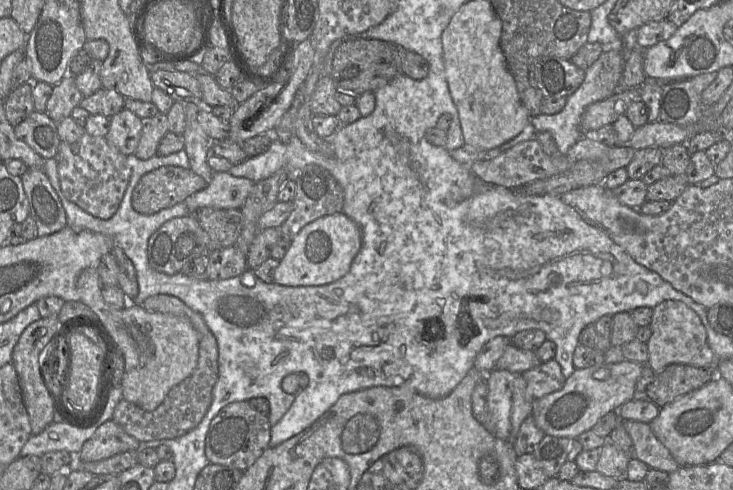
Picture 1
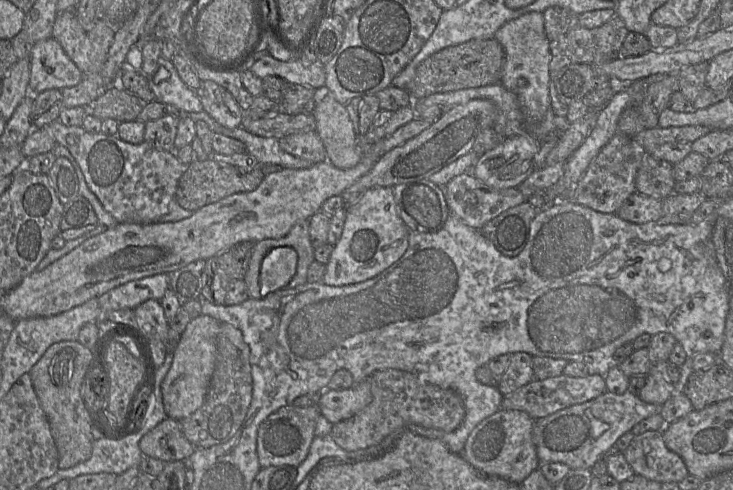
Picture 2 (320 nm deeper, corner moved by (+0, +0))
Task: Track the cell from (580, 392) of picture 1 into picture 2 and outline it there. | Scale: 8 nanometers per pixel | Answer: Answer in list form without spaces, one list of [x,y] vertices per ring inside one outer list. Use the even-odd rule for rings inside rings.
[[[606,391],[588,402],[535,419],[533,442],[538,458],[541,462],[564,463],[571,469],[590,470],[624,433],[630,432],[643,419],[658,414],[659,407],[642,401],[629,391],[623,394]]]

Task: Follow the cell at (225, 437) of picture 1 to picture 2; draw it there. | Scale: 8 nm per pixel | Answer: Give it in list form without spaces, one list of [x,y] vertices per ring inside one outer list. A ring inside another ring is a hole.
[[[289,404],[271,413],[260,424],[257,433],[257,456],[261,468],[299,466],[309,453],[320,416],[321,412],[317,405],[298,407]]]

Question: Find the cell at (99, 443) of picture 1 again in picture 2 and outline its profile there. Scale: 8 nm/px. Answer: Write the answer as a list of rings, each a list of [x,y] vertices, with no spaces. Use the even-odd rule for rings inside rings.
[[[166,418],[145,433],[139,447],[144,456],[156,458],[165,463],[188,460],[196,448],[185,437],[180,422]]]

